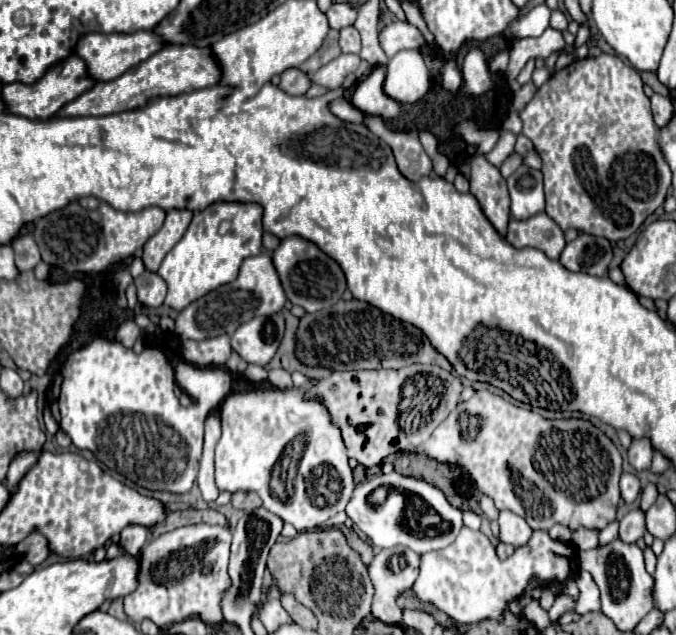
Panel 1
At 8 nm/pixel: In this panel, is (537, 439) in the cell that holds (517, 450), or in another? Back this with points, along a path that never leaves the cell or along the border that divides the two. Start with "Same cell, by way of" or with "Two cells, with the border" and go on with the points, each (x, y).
Same cell, by way of (530, 448)

